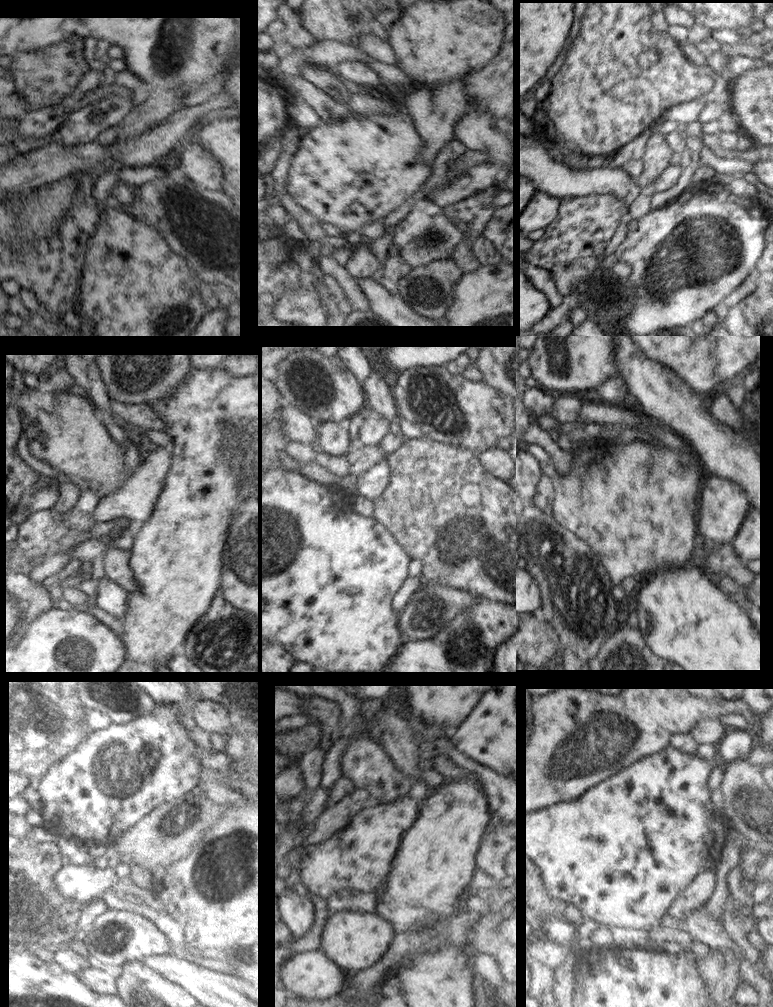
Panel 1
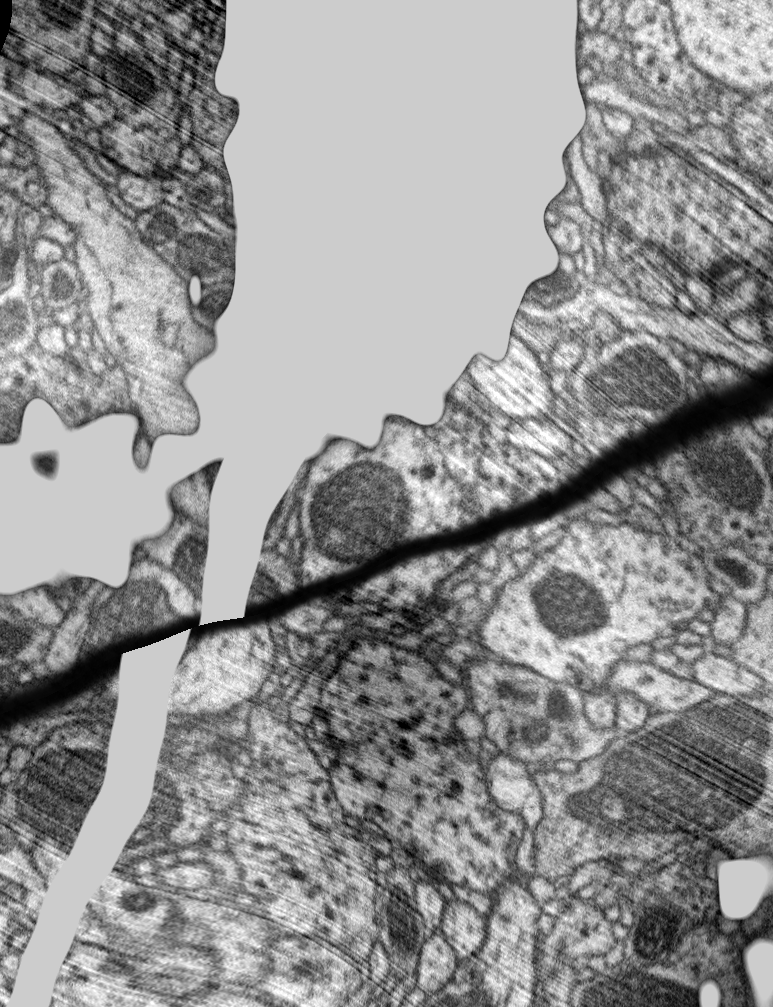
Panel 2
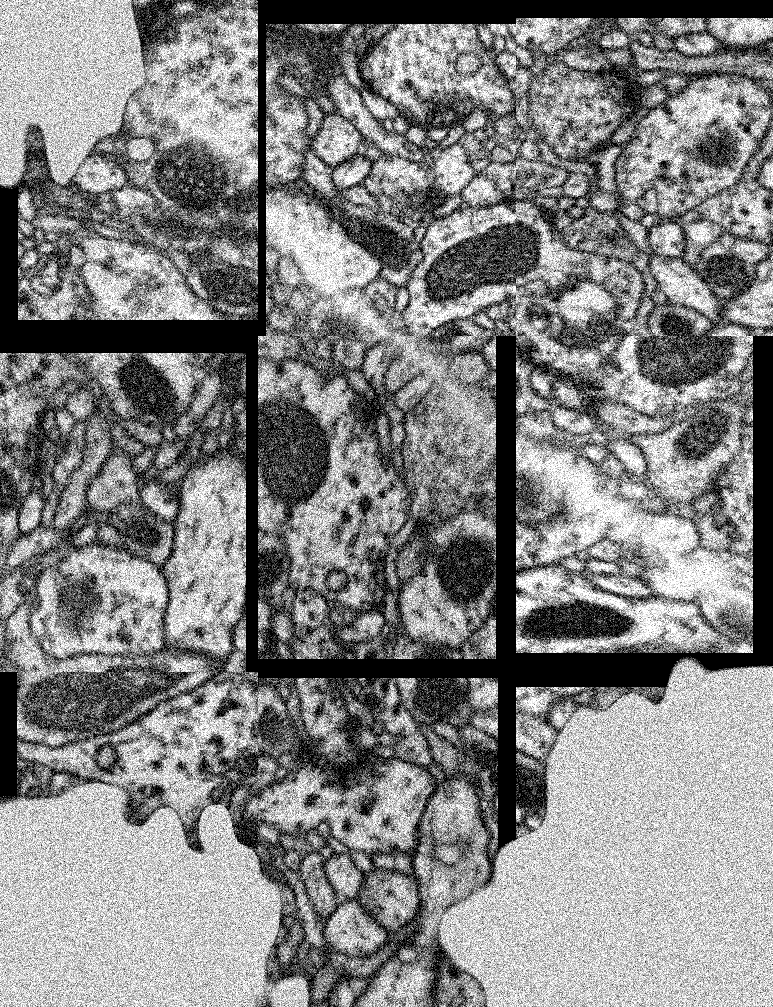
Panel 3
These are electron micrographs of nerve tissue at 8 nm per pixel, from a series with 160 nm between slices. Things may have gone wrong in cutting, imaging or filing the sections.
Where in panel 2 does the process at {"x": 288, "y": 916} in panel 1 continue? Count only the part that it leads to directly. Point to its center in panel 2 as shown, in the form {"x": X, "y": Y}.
{"x": 429, "y": 904}

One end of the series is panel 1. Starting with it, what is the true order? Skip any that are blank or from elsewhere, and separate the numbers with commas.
1, 3, 2

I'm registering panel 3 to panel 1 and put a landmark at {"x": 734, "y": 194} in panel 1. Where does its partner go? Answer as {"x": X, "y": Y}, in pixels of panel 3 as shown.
{"x": 531, "y": 200}

